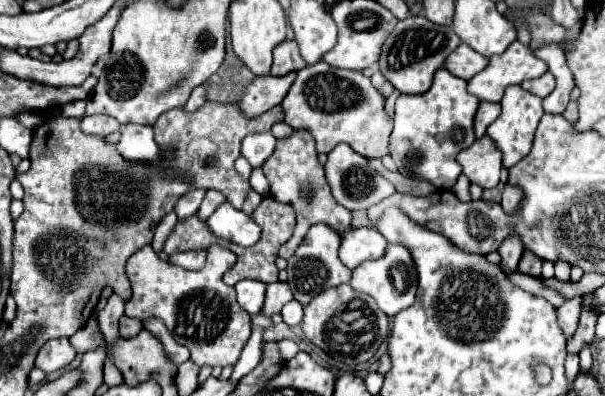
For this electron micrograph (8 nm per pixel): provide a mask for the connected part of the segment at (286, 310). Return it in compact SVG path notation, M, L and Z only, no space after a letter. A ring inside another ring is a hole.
M292 300L282 308L282 320L288 326L298 326L302 322L302 312L304 312L304 308L296 300Z

